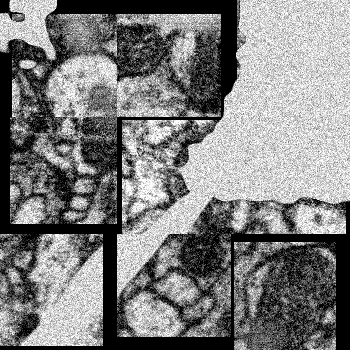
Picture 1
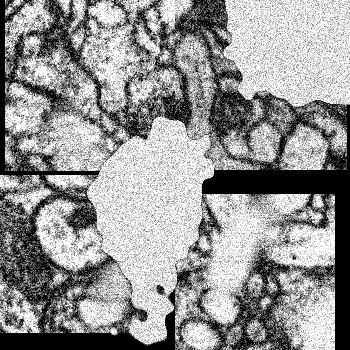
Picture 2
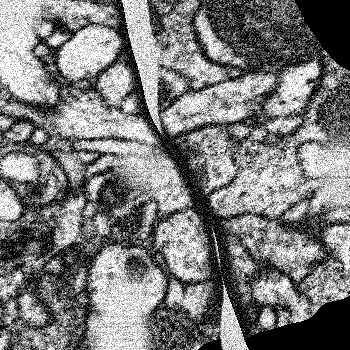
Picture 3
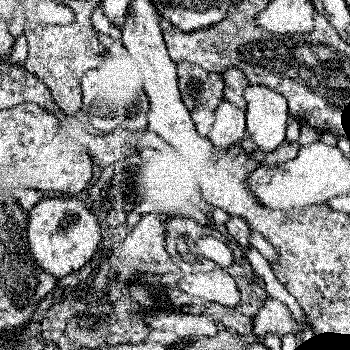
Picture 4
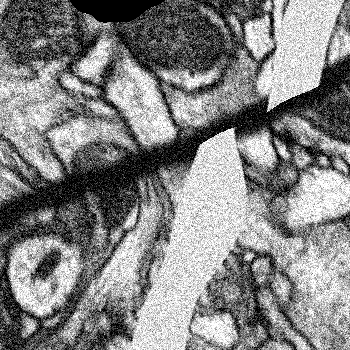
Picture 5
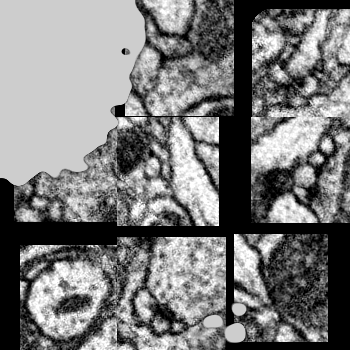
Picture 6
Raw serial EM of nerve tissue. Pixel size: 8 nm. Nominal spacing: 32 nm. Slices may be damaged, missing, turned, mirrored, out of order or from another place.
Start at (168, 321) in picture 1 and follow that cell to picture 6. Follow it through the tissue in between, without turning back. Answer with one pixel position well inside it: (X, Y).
(170, 4)

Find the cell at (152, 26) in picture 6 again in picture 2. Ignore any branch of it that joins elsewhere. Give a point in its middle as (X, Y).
(279, 110)

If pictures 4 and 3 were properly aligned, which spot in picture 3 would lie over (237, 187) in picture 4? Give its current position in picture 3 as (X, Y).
(52, 109)

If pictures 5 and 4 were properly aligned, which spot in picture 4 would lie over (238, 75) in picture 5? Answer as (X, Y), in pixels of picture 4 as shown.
(241, 13)

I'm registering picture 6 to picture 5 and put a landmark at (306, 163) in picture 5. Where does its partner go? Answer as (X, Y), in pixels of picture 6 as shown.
(304, 167)

